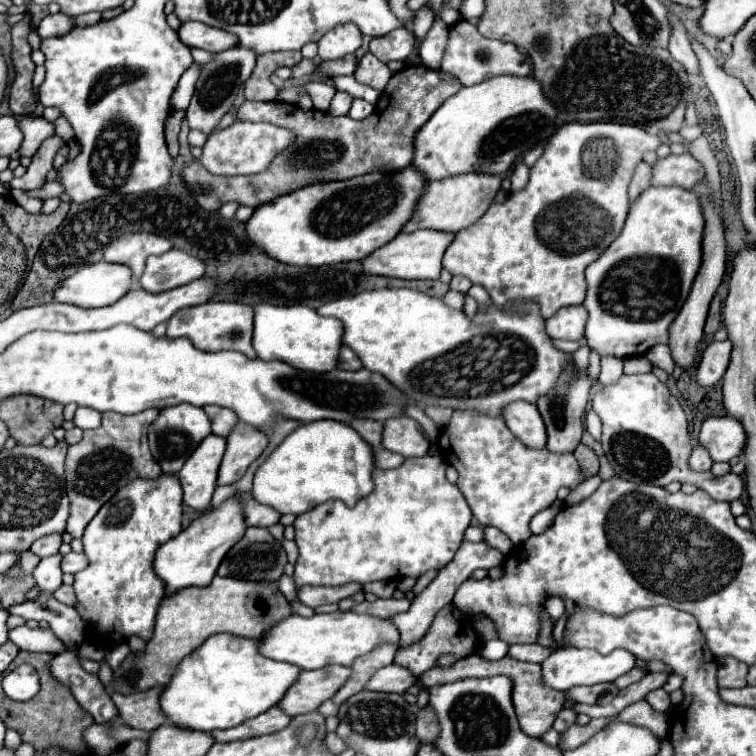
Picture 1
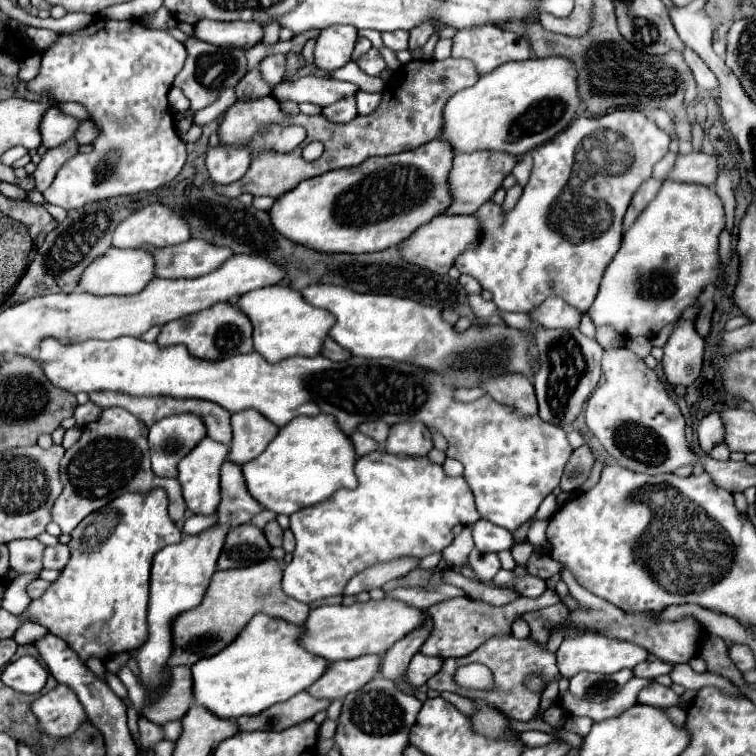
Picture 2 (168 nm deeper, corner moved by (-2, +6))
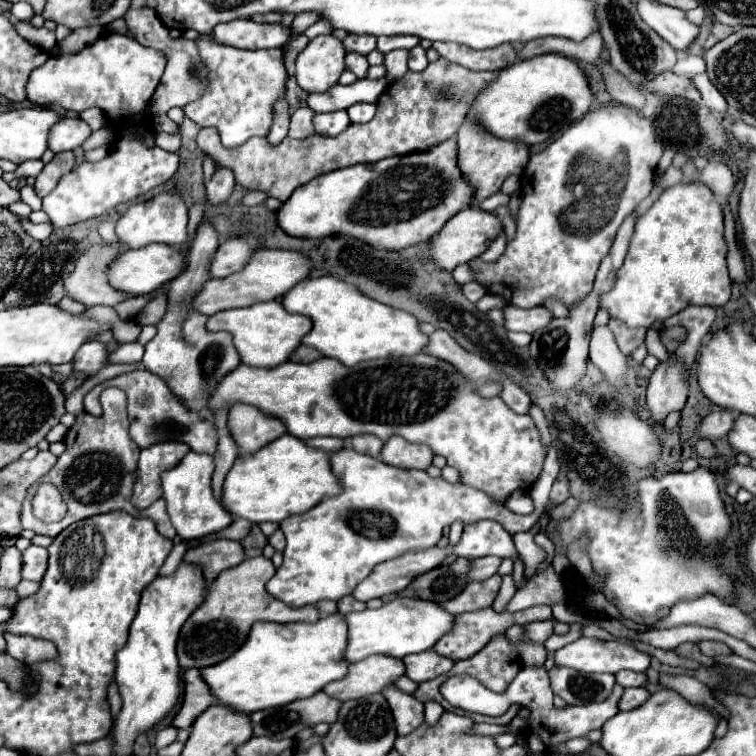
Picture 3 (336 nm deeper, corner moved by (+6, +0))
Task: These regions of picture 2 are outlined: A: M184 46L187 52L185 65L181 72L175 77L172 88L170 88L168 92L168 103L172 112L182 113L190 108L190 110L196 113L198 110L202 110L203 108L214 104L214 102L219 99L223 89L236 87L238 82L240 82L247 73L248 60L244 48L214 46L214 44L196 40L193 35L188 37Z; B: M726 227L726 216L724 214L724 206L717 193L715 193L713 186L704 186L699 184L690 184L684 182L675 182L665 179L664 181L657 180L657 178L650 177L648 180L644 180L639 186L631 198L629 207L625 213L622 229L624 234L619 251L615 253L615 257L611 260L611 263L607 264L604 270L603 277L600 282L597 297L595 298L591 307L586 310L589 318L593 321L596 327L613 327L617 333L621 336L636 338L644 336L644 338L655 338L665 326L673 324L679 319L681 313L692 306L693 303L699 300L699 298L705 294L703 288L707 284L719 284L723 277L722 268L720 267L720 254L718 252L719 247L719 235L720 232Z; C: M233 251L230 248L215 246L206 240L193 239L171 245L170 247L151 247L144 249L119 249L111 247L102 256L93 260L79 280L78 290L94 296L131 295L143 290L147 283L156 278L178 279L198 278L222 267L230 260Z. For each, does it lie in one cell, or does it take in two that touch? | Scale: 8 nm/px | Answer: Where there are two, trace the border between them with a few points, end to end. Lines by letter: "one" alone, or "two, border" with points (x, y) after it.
A: two, border (173, 85), (182, 91), (190, 107)
B: two, border (662, 181), (654, 197), (638, 214), (635, 221), (624, 231)
C: two, border (144, 249), (152, 255), (154, 276)

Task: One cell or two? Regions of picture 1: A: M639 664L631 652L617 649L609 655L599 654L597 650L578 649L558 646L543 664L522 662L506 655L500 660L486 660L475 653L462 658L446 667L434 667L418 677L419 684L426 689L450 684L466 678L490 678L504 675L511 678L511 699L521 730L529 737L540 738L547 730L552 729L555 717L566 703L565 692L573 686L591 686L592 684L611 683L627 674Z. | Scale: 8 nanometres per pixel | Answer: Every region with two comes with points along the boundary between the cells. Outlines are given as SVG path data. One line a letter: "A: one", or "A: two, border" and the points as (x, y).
A: two, border (540, 665), (543, 681), (548, 686), (564, 692)

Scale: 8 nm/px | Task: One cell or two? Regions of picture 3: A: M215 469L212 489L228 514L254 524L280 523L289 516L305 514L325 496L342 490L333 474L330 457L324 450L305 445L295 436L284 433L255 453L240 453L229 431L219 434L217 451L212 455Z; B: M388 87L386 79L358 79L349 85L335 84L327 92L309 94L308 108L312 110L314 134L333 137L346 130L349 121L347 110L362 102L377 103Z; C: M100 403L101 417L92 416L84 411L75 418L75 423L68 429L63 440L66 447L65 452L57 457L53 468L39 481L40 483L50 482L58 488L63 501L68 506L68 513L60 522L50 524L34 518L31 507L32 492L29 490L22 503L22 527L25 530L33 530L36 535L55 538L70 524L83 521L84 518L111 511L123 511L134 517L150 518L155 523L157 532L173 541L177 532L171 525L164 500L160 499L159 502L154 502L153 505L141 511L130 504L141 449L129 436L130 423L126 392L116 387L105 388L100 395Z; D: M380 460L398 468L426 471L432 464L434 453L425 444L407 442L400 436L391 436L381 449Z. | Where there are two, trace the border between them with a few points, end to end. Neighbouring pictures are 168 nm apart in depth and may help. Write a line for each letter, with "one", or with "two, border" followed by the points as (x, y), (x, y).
A: two, border (240, 453), (234, 459), (232, 466), (224, 477), (219, 494), (220, 498)
B: two, border (346, 111), (338, 109), (336, 111), (314, 113)
C: one
D: one

